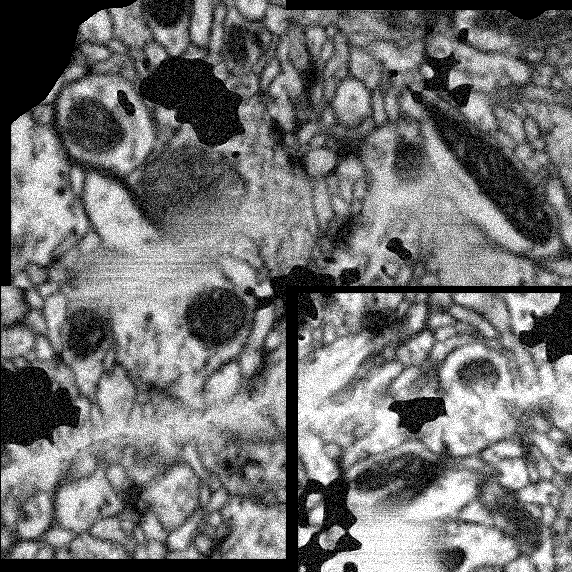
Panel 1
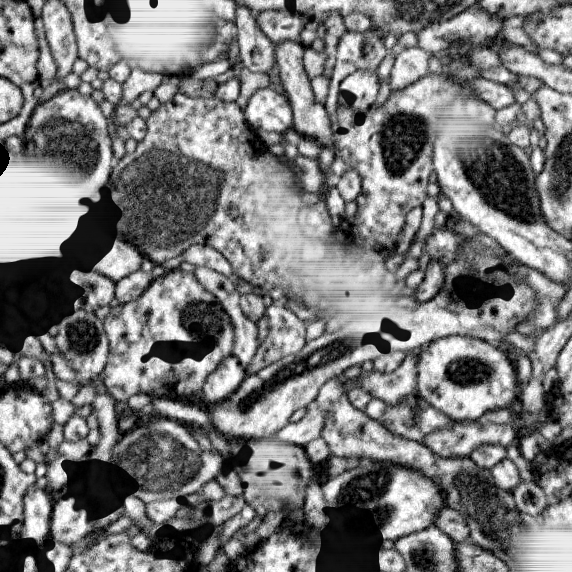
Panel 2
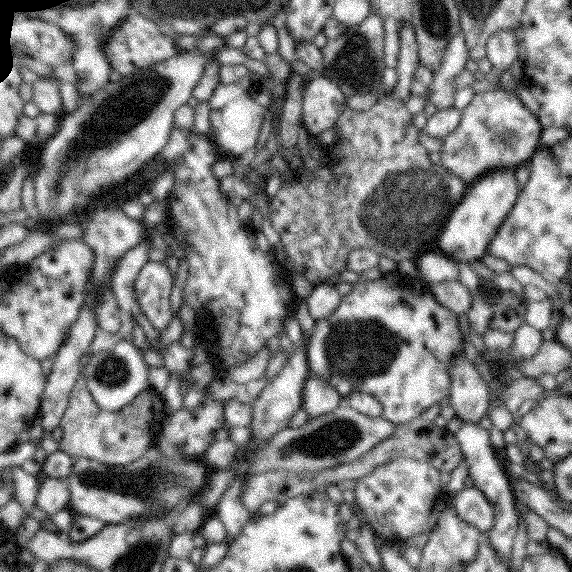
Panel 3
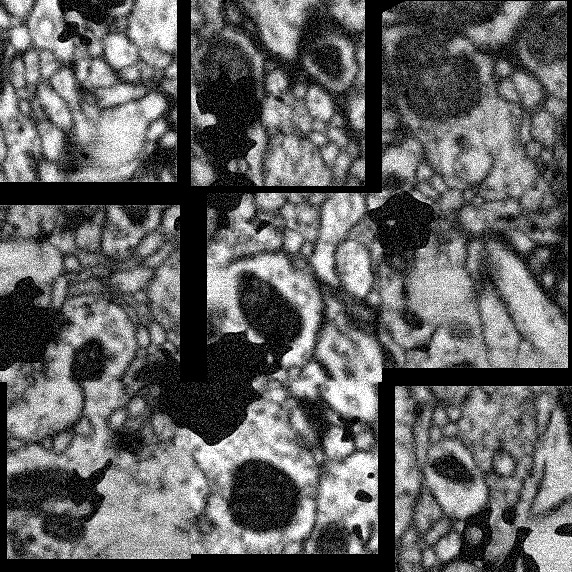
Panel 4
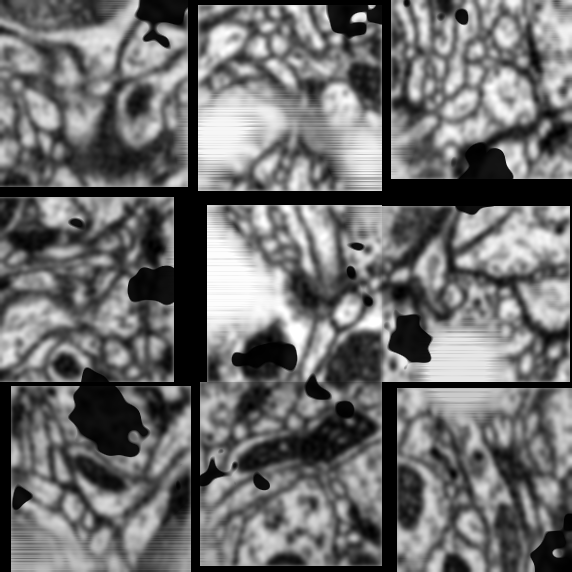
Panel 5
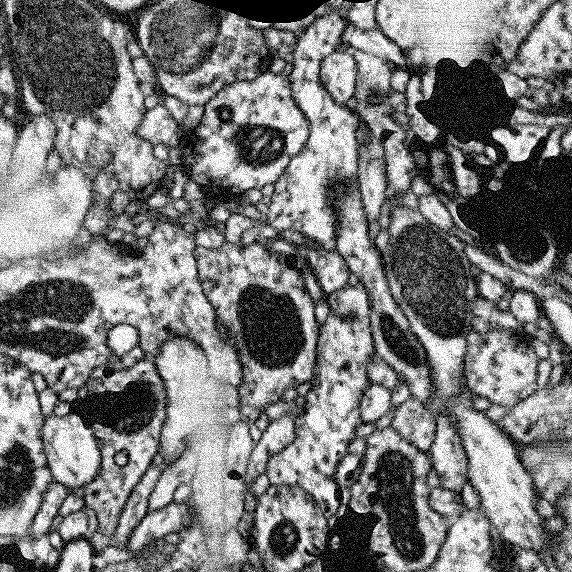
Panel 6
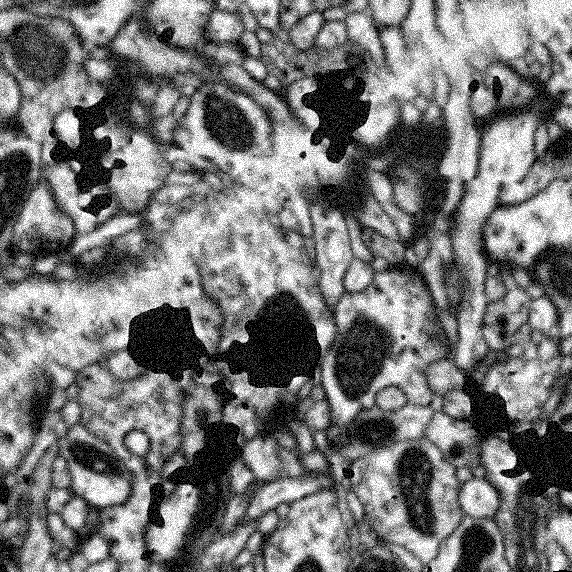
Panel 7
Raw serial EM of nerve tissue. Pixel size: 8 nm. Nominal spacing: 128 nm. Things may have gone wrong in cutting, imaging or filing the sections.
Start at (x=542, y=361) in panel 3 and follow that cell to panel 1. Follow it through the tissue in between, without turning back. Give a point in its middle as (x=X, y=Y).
(x=12, y=342)

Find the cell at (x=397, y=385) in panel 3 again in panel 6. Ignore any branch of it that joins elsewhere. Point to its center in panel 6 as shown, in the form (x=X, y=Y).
(x=331, y=410)

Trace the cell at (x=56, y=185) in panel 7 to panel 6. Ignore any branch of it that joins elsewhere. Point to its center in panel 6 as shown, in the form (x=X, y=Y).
(x=45, y=315)

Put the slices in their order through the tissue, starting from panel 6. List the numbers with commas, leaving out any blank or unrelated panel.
6, 4, 7, 5, 3, 1, 2

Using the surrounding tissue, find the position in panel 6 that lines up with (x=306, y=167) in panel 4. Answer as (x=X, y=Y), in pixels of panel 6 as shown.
(x=519, y=370)

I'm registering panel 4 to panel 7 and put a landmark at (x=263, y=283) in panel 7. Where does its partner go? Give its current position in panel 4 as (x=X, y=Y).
(x=237, y=454)

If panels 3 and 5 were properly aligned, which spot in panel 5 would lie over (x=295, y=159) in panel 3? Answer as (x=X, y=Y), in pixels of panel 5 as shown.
(x=309, y=164)

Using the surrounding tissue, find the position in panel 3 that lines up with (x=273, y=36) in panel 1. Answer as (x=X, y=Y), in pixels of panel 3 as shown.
(x=328, y=43)

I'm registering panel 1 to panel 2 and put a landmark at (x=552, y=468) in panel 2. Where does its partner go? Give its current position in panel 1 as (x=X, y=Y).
(x=555, y=460)

